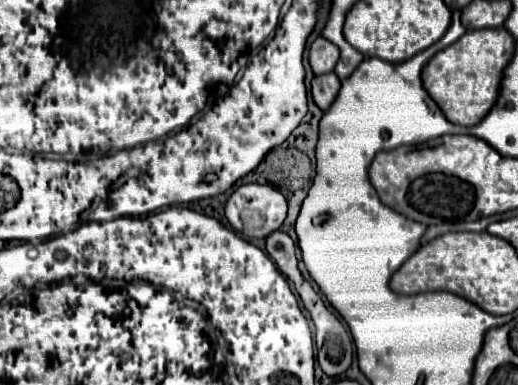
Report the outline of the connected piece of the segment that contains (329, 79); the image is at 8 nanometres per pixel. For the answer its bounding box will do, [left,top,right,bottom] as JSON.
[312,73,340,111]

